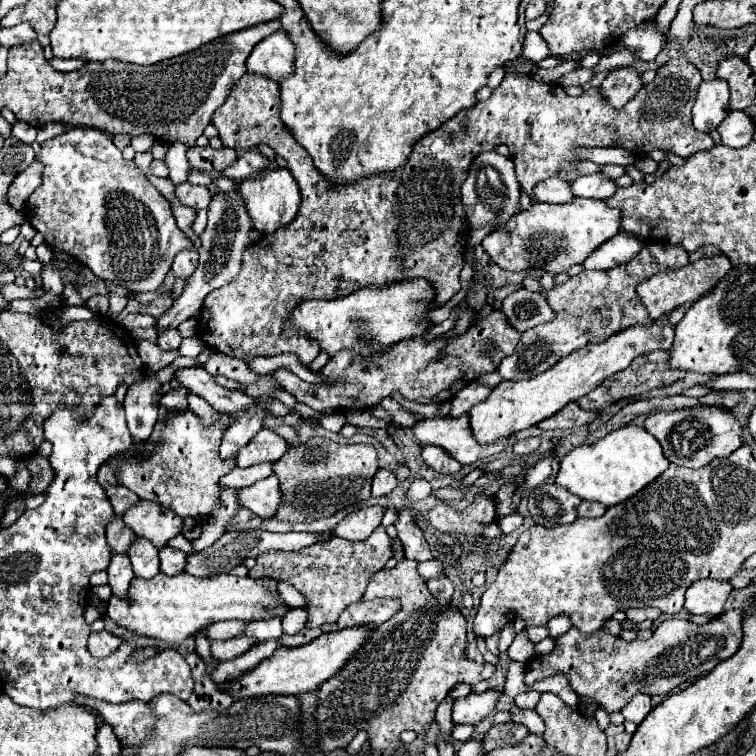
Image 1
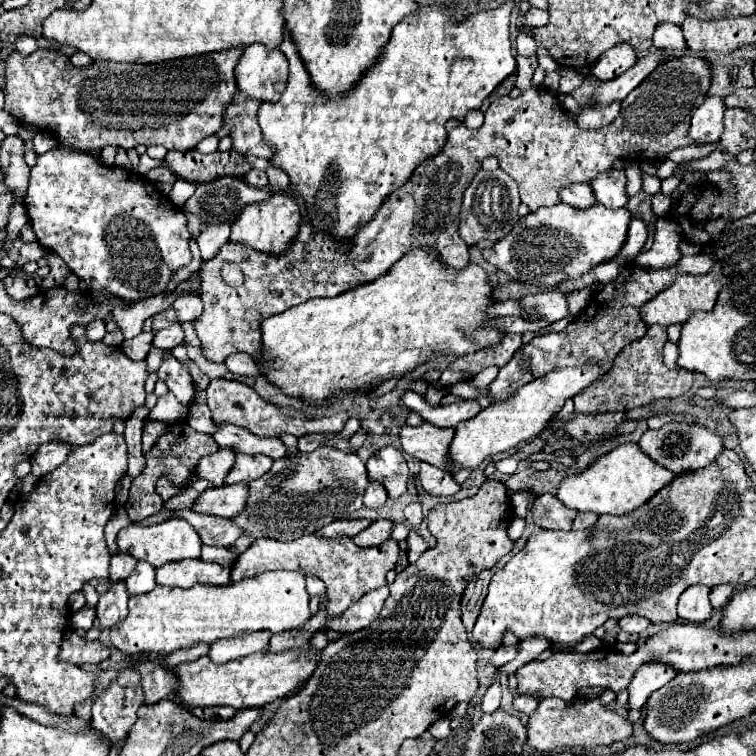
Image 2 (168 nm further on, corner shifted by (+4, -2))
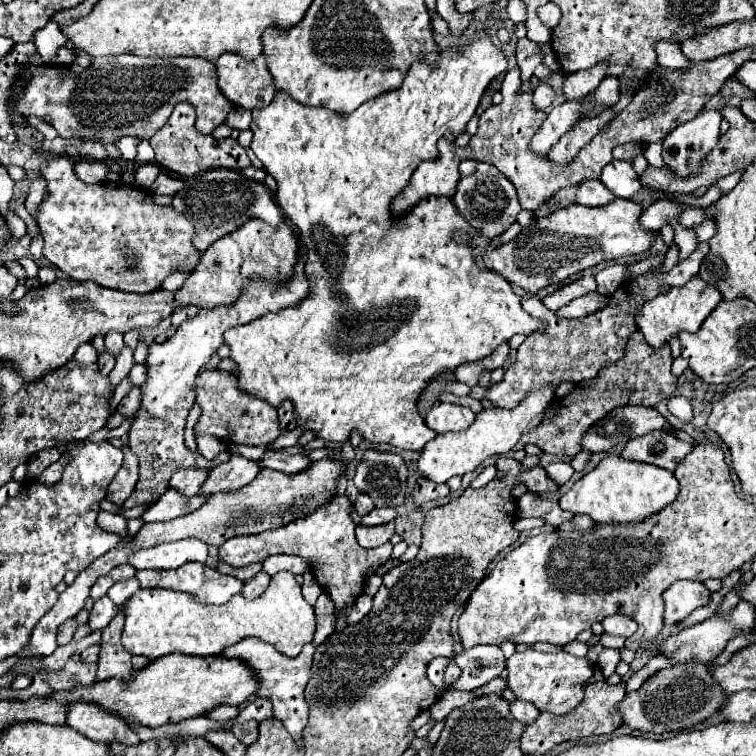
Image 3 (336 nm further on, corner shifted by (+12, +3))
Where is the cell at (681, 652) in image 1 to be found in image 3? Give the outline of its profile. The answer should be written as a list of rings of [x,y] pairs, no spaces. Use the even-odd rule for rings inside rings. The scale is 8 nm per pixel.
[[[528,649],[524,653],[514,653],[508,659],[508,687],[514,691],[514,695],[522,701],[534,703],[536,709],[552,715],[564,715],[572,711],[584,699],[584,687],[592,673],[592,665],[586,657],[580,659],[566,651],[538,653]]]

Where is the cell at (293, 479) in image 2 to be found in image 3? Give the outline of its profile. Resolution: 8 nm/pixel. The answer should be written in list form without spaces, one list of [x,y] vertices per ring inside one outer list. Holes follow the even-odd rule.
[[[324,457],[322,461],[314,461],[306,471],[296,475],[286,475],[276,469],[262,469],[260,475],[248,483],[248,487],[242,487],[240,491],[230,493],[216,493],[198,507],[194,513],[188,513],[184,517],[176,517],[172,521],[164,523],[146,523],[140,527],[138,535],[134,537],[136,549],[148,549],[160,543],[180,541],[180,539],[200,539],[206,545],[222,545],[230,537],[238,535],[254,535],[264,533],[268,529],[282,527],[290,521],[296,521],[300,517],[306,517],[308,513],[316,511],[316,507],[324,505],[328,499],[336,495],[336,483],[338,477],[346,471],[346,465],[340,461],[332,461]]]

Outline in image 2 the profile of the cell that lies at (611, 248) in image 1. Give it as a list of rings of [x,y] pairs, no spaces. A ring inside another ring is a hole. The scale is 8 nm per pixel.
[[[634,218],[630,222],[630,228],[628,228],[628,236],[626,236],[626,242],[624,242],[624,248],[618,252],[618,258],[628,258],[628,260],[634,260],[640,250],[644,248],[644,242],[648,238],[648,230],[646,230],[646,224],[638,218]]]

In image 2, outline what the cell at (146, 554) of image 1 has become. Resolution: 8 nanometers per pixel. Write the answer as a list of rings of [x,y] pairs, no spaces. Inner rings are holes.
[[[140,560],[132,572],[132,576],[128,576],[126,580],[128,592],[130,594],[146,594],[156,586],[156,576],[154,576],[154,568],[150,564],[144,564],[144,560]]]

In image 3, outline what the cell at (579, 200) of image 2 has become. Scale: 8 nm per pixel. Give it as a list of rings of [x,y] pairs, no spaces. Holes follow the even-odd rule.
[[[600,181],[580,183],[578,195],[576,195],[576,203],[578,205],[586,205],[586,207],[602,207],[602,205],[612,203],[614,199],[616,197],[612,197],[608,187],[604,187]]]

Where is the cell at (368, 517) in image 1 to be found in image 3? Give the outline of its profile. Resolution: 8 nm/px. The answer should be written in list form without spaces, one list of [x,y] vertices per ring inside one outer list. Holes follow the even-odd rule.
[[[394,523],[380,525],[380,527],[364,527],[364,525],[356,527],[356,539],[366,549],[384,545],[386,541],[390,541],[392,535],[394,535]]]

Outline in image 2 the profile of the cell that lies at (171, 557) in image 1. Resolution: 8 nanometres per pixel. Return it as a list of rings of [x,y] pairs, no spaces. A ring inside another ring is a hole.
[[[178,560],[156,570],[156,582],[162,586],[190,588],[196,582],[224,586],[230,582],[230,568],[204,560]]]

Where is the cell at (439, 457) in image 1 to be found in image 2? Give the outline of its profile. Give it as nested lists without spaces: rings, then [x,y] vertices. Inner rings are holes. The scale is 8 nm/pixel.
[[[424,462],[420,464],[418,478],[422,482],[422,488],[432,496],[452,496],[460,488],[450,472],[440,470],[432,464],[424,464]]]

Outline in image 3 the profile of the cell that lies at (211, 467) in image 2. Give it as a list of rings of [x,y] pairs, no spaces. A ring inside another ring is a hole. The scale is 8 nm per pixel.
[[[180,469],[172,475],[170,479],[170,489],[176,489],[184,497],[192,497],[198,493],[202,483],[208,479],[208,471],[198,471],[198,469]]]

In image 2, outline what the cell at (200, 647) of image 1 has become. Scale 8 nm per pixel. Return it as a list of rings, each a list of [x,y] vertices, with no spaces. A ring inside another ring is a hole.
[[[286,650],[280,654],[256,652],[248,654],[242,660],[234,660],[228,664],[214,664],[208,656],[202,656],[194,662],[186,662],[176,666],[176,674],[180,678],[178,696],[182,706],[232,706],[240,708],[260,708],[274,700],[288,698],[302,682],[306,682],[316,664],[320,662],[320,652],[310,656],[308,652]]]

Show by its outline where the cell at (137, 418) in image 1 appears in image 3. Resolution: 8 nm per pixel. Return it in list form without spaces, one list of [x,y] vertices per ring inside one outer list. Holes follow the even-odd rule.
[[[124,447],[124,465],[118,471],[118,475],[112,479],[110,487],[108,487],[108,495],[106,499],[110,499],[112,503],[116,503],[118,507],[122,507],[122,503],[132,495],[136,481],[138,481],[138,459],[136,455]]]

